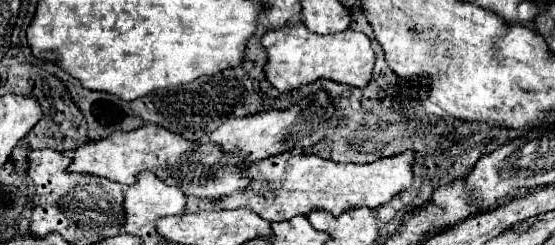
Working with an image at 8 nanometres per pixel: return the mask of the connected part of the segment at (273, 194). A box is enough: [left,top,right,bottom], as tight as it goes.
[217,150,413,222]

